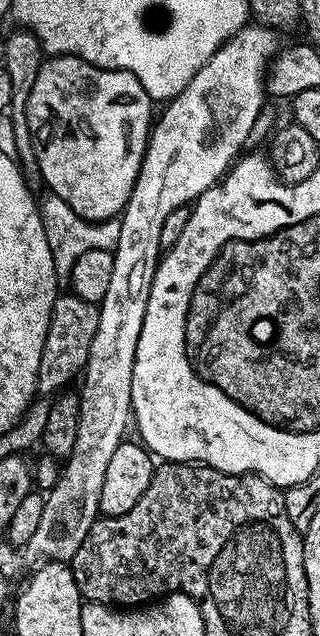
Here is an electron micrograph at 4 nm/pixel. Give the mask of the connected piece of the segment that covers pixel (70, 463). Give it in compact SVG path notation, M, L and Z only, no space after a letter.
M252 25L253 27L245 27L242 31L237 31L221 48L210 54L202 67L195 72L191 77L191 81L186 87L171 100L164 104L165 112L156 116L155 122L152 124L149 135L149 144L145 146L145 156L141 162L141 168L137 174L135 185L131 189L131 197L127 201L124 211L121 212L119 218L119 241L117 246L112 248L113 260L115 261L115 273L111 273L111 281L107 288L107 293L103 296L103 301L99 305L99 330L95 332L94 339L91 340L91 353L87 357L87 365L83 372L83 378L80 380L81 388L79 394L81 396L81 404L79 405L79 433L75 437L75 449L71 449L71 453L64 460L61 475L57 479L56 485L45 495L45 504L43 505L43 518L39 520L39 526L35 528L35 533L31 533L31 541L26 543L23 551L36 561L69 561L79 549L79 545L83 545L83 537L87 537L87 533L91 529L91 525L99 518L101 506L99 505L99 497L103 493L103 480L107 474L107 464L111 461L111 456L115 454L115 449L119 449L119 445L126 438L125 430L130 430L131 427L131 373L135 373L135 349L139 349L139 333L143 333L143 317L147 317L147 301L151 297L151 285L155 281L155 273L157 272L157 264L161 262L163 248L159 241L160 234L163 233L163 224L166 223L167 217L174 209L180 207L189 207L201 194L207 189L211 189L216 183L221 182L225 178L230 167L233 166L235 160L242 154L243 148L248 141L248 134L251 133L255 119L259 117L262 107L267 103L267 72L274 59L279 54L279 46L277 47L278 32L273 31L269 27L260 25Z

